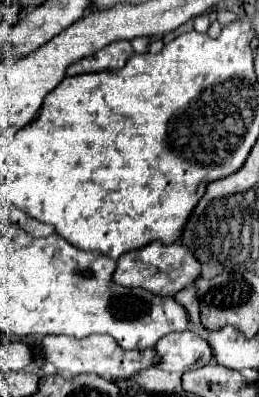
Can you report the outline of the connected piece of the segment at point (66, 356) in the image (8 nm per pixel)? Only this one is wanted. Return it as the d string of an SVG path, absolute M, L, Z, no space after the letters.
M47 335L41 341L43 361L53 363L57 371L61 373L95 373L101 377L113 377L113 379L125 379L133 373L147 369L155 361L155 349L149 351L125 351L121 349L109 335L89 335L85 339L73 339L65 335Z

